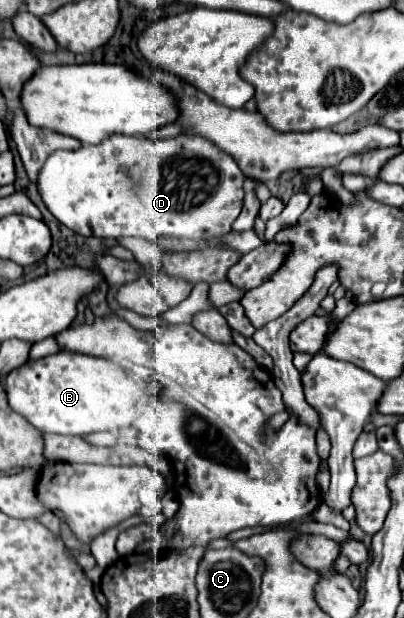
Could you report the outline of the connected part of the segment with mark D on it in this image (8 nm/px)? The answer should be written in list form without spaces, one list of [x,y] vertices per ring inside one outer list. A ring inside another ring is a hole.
[[[112,135],[98,145],[84,145],[78,151],[54,151],[40,171],[38,191],[50,209],[50,213],[80,235],[94,237],[144,237],[154,241],[162,235],[208,239],[220,237],[232,231],[232,223],[242,209],[242,181],[244,173],[236,165],[234,157],[220,153],[214,145],[208,145],[204,137],[172,137],[164,141],[152,141],[148,137]]]

